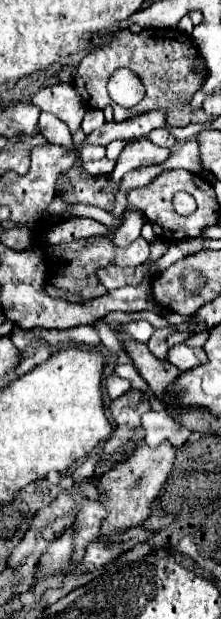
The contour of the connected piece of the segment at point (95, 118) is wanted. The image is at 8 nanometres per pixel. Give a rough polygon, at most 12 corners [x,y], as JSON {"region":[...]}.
{"region":[[88,109],[82,121],[82,131],[90,135],[104,125],[104,113]]}

